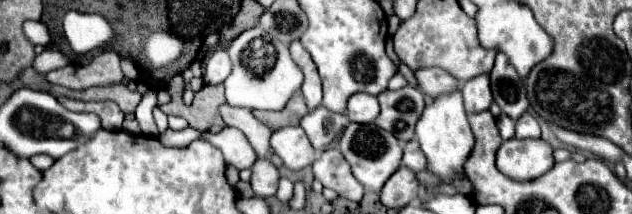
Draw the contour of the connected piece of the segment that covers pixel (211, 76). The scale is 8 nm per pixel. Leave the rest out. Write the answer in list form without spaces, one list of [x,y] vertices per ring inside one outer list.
[[[213,51],[205,63],[203,83],[205,85],[219,85],[227,79],[229,73],[231,73],[231,61],[227,57],[227,51]]]

